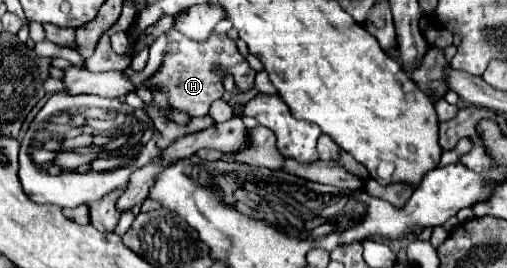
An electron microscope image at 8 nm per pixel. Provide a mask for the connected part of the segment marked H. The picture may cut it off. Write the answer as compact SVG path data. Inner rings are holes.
M169 30L171 42L167 46L165 58L157 74L147 82L147 86L153 90L163 88L169 94L169 102L173 108L187 112L189 116L205 116L209 112L209 106L213 100L221 98L223 84L221 76L223 72L231 72L235 76L235 84L245 92L253 88L255 70L247 64L247 60L239 54L237 44L227 38L227 34L211 34L207 42L197 44L193 40L187 40L177 30ZM217 68L217 72L215 72Z

